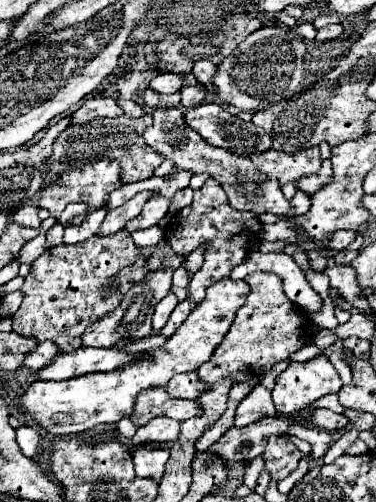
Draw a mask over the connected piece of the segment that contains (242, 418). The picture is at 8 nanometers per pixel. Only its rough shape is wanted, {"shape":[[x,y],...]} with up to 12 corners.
{"shape":[[257,385],[235,415],[237,427],[277,415],[271,391]]}

